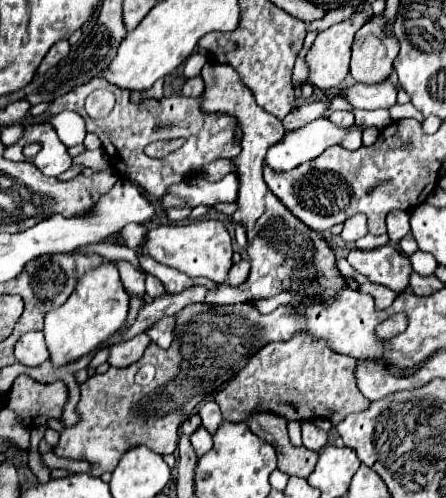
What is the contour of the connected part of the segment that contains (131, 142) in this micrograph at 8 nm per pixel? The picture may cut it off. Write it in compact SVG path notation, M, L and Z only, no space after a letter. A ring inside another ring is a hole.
M96 77L90 83L84 83L80 87L74 87L72 91L56 97L52 105L48 107L48 115L56 115L62 111L74 111L84 117L86 131L96 133L106 147L110 167L118 169L118 175L136 181L138 187L146 191L148 197L160 199L164 191L172 183L180 183L188 171L198 171L202 165L226 157L234 159L240 153L240 145L234 143L234 129L236 129L236 117L224 115L224 113L202 113L200 111L200 99L188 99L182 95L174 97L162 97L162 99L144 99L140 103L130 101L130 93L126 89L118 89L116 85L110 85L104 77ZM94 89L110 89L116 95L116 105L112 113L104 119L92 119L88 117L84 109L84 99ZM176 137L184 137L186 145L172 151L170 155L162 159L152 159L144 153L144 147L152 141L170 141Z

